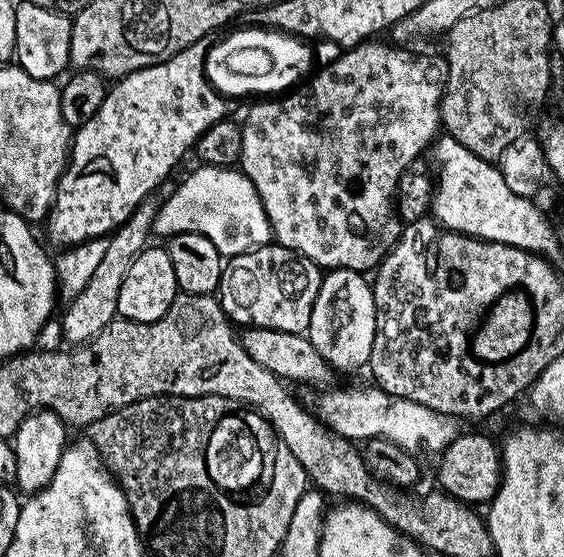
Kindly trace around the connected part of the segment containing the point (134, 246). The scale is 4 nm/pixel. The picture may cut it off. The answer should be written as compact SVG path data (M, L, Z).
M146 197L138 204L133 214L115 229L108 239L108 250L104 258L93 271L84 290L76 295L76 298L65 305L66 313L62 316L62 336L67 340L67 345L81 346L88 343L108 322L112 322L118 316L118 303L120 302L120 286L124 286L124 274L128 274L128 266L136 262L136 258L142 253L152 240L152 231L155 216L158 213L159 201L153 197Z

